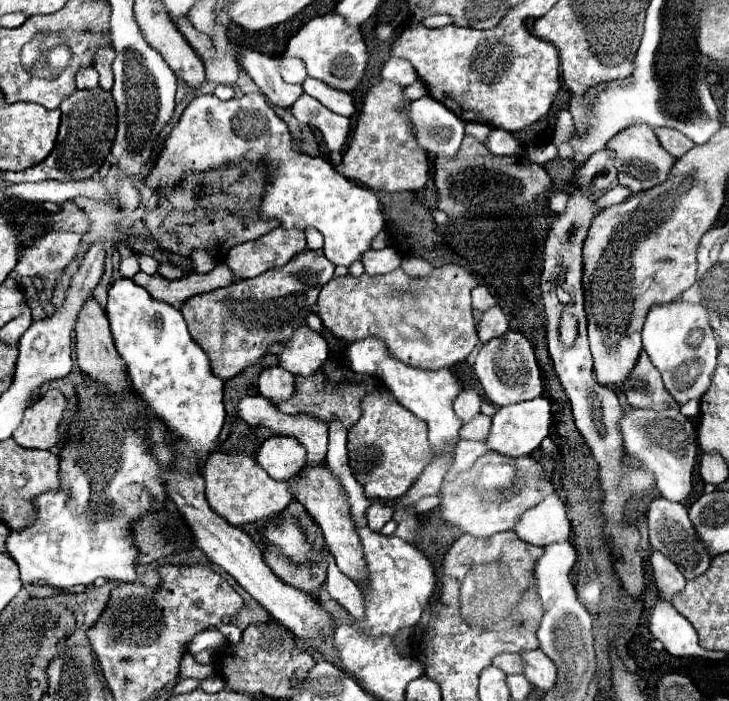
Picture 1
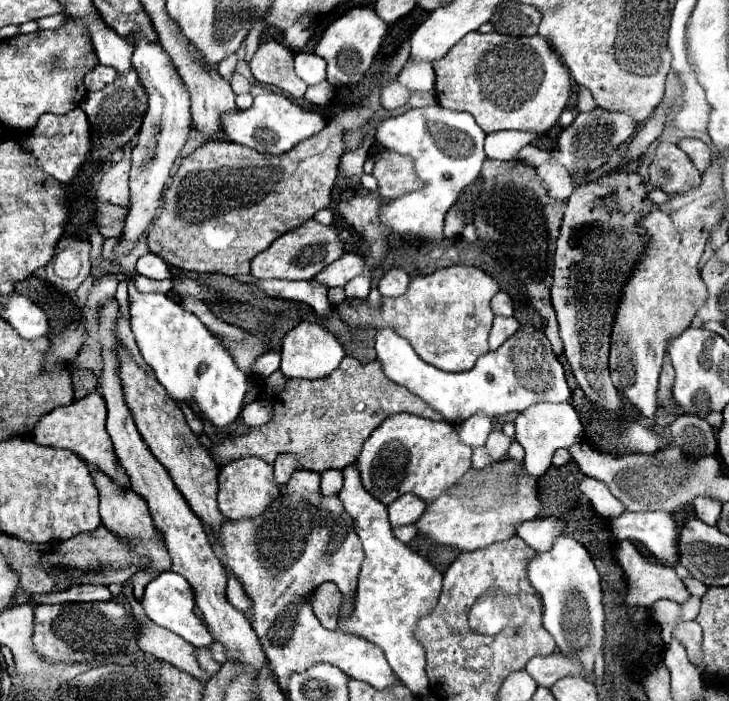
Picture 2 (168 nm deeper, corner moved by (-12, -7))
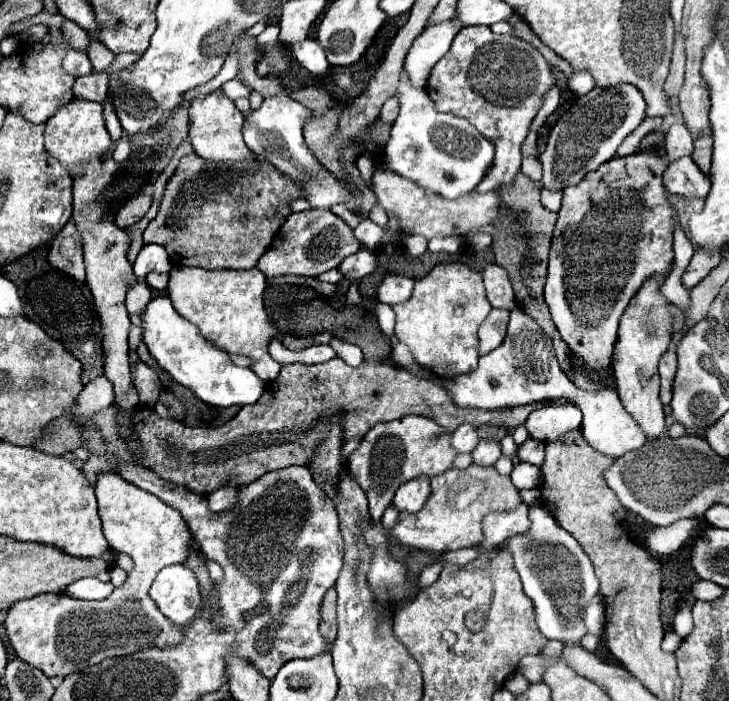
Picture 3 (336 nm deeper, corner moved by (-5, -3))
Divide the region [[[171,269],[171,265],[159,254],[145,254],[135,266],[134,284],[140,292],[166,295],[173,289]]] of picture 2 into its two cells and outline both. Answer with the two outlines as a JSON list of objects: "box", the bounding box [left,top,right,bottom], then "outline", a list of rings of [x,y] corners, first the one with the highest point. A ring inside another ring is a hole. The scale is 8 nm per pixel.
[{"box":[135,252,173,280],"outline":[[[150,252],[139,258],[137,266],[135,266],[135,274],[141,274],[151,280],[167,280],[173,279],[169,265],[159,254]]]},{"box":[133,274,173,294],"outline":[[[133,274],[134,284],[138,291],[143,293],[168,294],[173,289],[173,279],[151,280],[141,274]]]}]

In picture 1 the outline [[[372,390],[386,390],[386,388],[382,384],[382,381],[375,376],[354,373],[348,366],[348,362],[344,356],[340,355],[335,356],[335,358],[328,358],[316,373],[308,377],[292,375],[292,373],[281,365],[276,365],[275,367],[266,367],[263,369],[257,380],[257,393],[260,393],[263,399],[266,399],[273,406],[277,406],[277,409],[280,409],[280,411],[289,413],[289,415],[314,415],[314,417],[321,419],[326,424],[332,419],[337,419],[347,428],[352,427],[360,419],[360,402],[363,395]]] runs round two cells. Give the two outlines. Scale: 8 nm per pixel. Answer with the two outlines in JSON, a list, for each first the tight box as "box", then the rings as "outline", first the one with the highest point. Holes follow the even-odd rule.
[{"box":[277,355,386,427],"outline":[[[337,355],[327,361],[313,375],[308,377],[295,376],[296,395],[288,401],[277,405],[277,409],[289,415],[307,414],[329,423],[332,419],[339,420],[344,427],[352,427],[360,419],[360,402],[365,393],[372,390],[386,390],[382,381],[368,374],[356,374],[348,366],[344,356]]]},{"box":[257,365,296,406],"outline":[[[281,365],[266,367],[257,380],[257,393],[273,406],[294,397],[296,390],[295,375]]]}]

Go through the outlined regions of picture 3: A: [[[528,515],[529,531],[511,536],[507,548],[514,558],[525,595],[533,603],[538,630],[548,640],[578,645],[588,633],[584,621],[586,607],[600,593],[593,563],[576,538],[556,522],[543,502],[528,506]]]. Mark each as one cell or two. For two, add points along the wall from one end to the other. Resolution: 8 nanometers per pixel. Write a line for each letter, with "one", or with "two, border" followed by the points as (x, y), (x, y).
A: one

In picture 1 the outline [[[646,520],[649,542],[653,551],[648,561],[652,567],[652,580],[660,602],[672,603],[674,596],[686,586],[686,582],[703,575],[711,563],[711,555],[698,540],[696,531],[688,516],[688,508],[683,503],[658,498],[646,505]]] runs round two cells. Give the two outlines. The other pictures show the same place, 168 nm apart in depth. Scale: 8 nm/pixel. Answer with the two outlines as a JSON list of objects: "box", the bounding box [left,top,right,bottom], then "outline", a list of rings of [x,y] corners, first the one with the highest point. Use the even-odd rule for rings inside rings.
[{"box":[645,498,711,581],"outline":[[[664,498],[654,499],[649,505],[646,505],[646,508],[645,517],[652,548],[669,557],[678,566],[687,581],[703,575],[711,563],[711,555],[708,555],[707,549],[698,540],[688,516],[688,508],[683,503],[675,503]]]},{"box":[648,549,687,603],"outline":[[[653,549],[648,561],[652,567],[652,580],[660,602],[672,603],[674,596],[686,586],[687,580],[678,566],[657,549]]]}]

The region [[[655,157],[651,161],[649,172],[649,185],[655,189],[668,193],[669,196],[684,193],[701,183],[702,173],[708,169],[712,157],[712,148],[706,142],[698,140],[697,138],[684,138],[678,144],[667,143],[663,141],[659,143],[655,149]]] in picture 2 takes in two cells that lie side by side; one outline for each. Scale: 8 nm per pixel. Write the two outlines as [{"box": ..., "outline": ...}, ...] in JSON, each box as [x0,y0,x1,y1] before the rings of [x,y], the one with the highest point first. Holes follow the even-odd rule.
[{"box":[678,138,712,173],"outline":[[[684,138],[678,142],[678,147],[688,154],[690,160],[695,164],[696,169],[704,173],[710,165],[712,157],[712,148],[706,142],[698,140],[697,138]]]},{"box":[648,141,702,197],"outline":[[[663,141],[655,150],[648,177],[651,187],[672,197],[699,186],[702,173],[677,144]]]}]

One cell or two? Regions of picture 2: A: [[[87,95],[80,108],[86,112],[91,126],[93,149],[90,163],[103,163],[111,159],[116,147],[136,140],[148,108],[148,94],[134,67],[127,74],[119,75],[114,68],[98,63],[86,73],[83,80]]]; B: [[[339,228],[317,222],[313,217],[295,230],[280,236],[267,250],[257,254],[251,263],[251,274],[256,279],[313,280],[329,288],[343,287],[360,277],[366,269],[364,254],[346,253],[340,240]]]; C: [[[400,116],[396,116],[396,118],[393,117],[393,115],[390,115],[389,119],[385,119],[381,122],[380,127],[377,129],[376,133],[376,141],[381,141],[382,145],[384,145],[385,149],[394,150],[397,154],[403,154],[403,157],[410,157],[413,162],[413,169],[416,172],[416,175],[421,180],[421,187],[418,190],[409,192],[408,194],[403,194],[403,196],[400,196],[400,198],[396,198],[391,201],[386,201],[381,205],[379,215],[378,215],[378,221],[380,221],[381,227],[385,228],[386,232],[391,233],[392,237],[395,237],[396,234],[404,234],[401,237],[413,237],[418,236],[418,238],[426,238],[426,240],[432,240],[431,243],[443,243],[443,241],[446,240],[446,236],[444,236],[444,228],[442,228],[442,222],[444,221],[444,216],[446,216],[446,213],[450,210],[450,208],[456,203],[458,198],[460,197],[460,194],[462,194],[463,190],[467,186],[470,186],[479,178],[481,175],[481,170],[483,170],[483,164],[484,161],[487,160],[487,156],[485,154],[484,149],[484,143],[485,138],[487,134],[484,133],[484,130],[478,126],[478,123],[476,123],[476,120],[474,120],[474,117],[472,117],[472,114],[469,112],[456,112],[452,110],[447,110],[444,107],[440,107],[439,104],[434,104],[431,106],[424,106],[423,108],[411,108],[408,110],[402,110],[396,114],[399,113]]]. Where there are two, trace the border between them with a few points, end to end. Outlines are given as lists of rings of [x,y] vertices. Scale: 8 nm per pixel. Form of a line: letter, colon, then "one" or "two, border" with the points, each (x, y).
A: two, border (119, 75), (104, 87), (96, 91), (87, 92)
B: two, border (347, 253), (328, 265), (313, 279)
C: one

